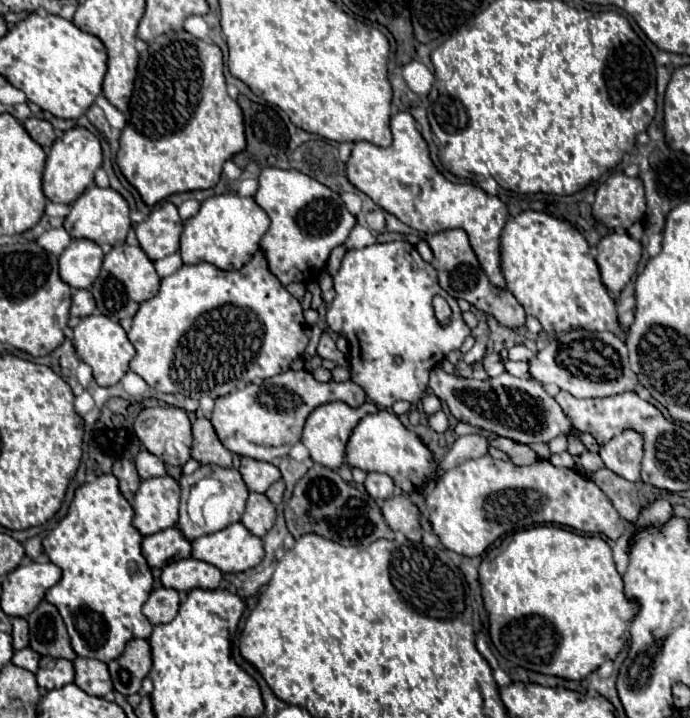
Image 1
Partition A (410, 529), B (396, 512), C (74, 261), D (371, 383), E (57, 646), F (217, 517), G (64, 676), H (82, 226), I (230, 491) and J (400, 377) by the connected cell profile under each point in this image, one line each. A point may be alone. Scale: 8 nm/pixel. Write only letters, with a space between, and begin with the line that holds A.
A B
C
D J
E
F I
G
H

